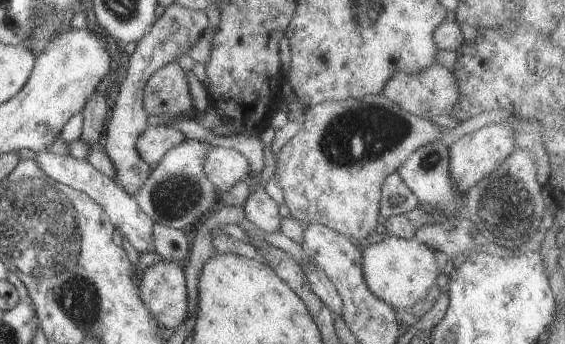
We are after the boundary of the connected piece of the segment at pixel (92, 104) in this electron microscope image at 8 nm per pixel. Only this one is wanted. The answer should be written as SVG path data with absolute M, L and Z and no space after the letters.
M94 90L80 111L82 113L82 130L79 137L81 143L89 145L98 140L107 115L105 107L105 97Z

